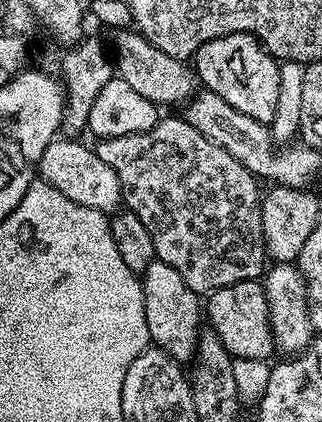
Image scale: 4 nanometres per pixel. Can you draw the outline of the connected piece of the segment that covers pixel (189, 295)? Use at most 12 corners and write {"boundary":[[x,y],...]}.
{"boundary":[[154,259],[142,275],[151,344],[193,360],[202,301]]}

